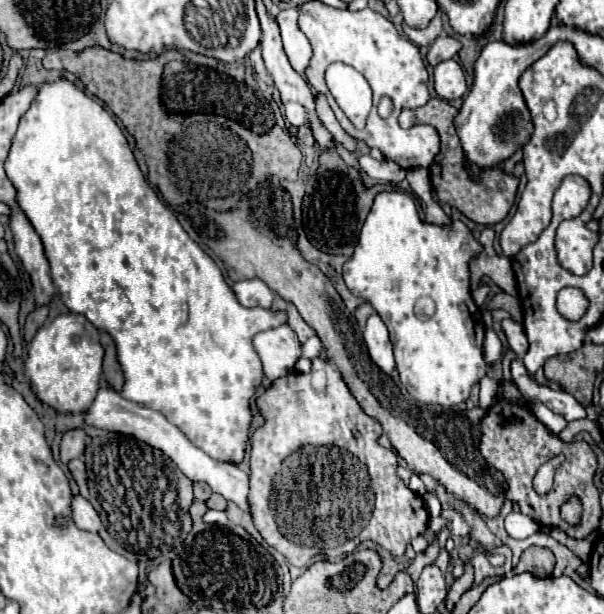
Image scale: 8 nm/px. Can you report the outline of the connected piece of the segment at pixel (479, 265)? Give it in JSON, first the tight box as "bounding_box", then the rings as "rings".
{"bounding_box":[470,228,518,296],"rings":[[[486,228],[480,234],[478,240],[482,244],[482,250],[480,250],[480,254],[476,254],[470,260],[470,288],[476,290],[480,278],[482,276],[488,276],[506,294],[516,296],[518,290],[516,290],[514,274],[512,274],[512,262],[506,256],[496,256],[494,246],[492,246],[494,244],[494,230],[492,228]]]}

